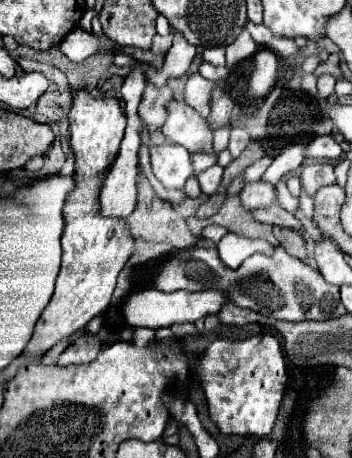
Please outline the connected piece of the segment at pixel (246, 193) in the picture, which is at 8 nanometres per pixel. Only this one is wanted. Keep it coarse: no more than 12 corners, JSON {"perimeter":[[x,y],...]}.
{"perimeter":[[247,183],[241,203],[249,209],[269,207],[277,201],[271,183]]}

